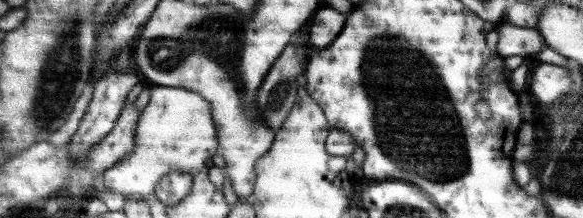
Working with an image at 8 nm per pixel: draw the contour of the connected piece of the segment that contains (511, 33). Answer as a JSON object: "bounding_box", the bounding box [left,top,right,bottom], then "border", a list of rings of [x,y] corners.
{"bounding_box":[496,24,544,59],"border":[[[511,24],[497,25],[499,40],[496,46],[498,55],[505,59],[515,56],[529,56],[541,52],[544,38],[537,28],[528,29]]]}

